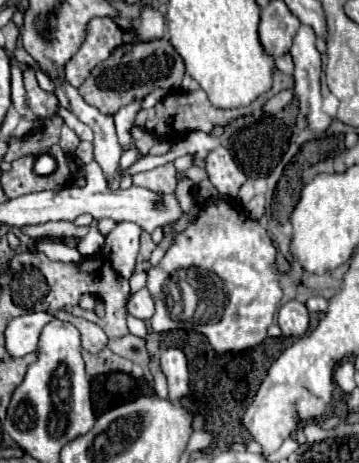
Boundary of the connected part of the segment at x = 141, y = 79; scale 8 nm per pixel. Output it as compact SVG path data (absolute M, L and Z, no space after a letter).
M166 37L154 41L124 43L118 49L114 49L114 53L106 61L92 69L90 77L80 85L78 91L84 97L84 101L96 107L100 113L116 113L120 107L144 99L150 91L158 87L164 87L166 91L180 89L184 73L184 61Z

